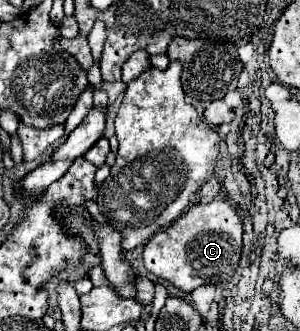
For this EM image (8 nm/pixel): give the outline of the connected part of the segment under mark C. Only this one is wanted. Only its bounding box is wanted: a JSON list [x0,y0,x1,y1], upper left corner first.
[143,200,243,292]

